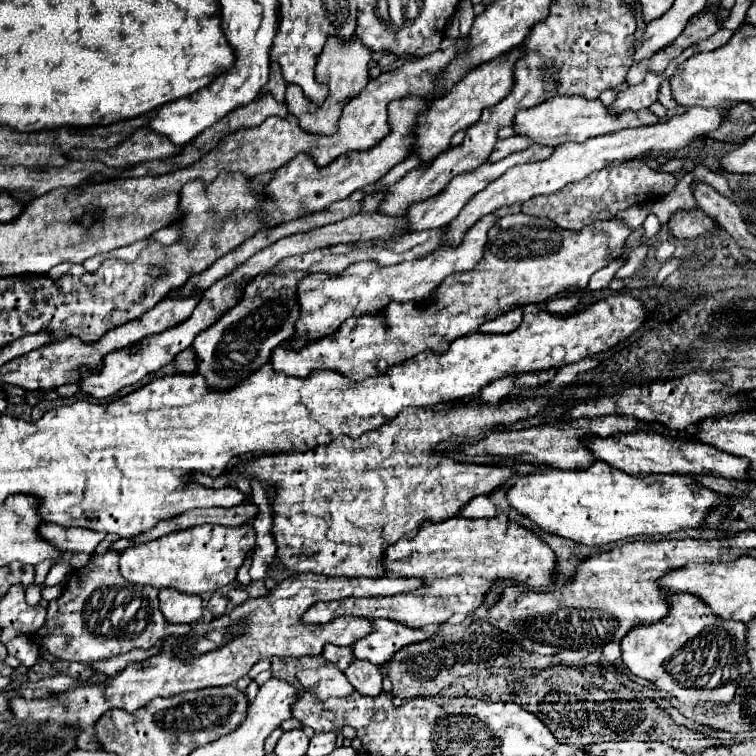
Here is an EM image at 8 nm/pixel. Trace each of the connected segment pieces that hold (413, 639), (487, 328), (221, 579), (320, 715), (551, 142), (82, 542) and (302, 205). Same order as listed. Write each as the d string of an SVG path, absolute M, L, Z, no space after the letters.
M382 620L382 626L376 632L358 640L352 648L356 658L368 660L380 666L380 664L386 664L386 660L392 660L392 656L400 648L428 640L434 634L436 634L436 626L430 626L430 630L422 630L422 628L416 630L394 620Z
M515 308L500 316L498 320L490 320L484 326L480 326L480 332L492 332L492 334L508 334L514 332L522 322L522 308Z
M204 524L190 530L180 530L164 538L128 548L120 554L120 572L128 582L150 584L154 588L176 588L186 594L204 594L194 590L216 592L236 580L238 568L256 546L256 532L252 526L216 526Z
M304 694L294 704L294 718L298 718L304 726L314 728L314 732L334 732L334 722L330 720L330 712L324 702L314 702L312 696Z
M554 96L552 100L538 104L538 108L528 108L524 112L518 112L512 128L518 136L528 136L532 142L540 146L556 148L558 144L584 142L598 134L610 134L620 128L638 128L638 126L656 124L656 122L658 118L650 110L624 112L620 116L610 116L608 108L600 100L580 100L580 96Z
M44 522L40 526L40 536L60 548L62 552L86 552L92 554L94 548L104 540L104 532L92 532L88 528L66 528L58 524L48 524Z
M408 96L404 100L392 102L388 106L392 132L380 144L376 144L374 148L370 148L366 152L352 152L352 154L340 156L338 160L334 160L330 166L324 166L324 168L318 168L312 158L308 158L306 154L300 154L294 160L290 160L288 164L284 164L282 168L278 168L274 178L266 184L264 192L280 208L280 212L282 212L280 220L290 222L290 220L296 220L304 214L320 212L320 210L328 208L332 202L348 198L352 192L356 192L356 190L360 190L368 184L374 184L392 166L406 160L408 154L410 154L408 150L412 148L414 124L416 124L418 116L428 110L428 106L430 104L426 104L422 98L416 98L416 96Z

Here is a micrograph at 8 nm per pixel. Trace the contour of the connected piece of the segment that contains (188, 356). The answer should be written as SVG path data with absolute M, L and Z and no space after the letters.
M192 348L174 358L174 370L176 374L196 374L196 356L192 356Z

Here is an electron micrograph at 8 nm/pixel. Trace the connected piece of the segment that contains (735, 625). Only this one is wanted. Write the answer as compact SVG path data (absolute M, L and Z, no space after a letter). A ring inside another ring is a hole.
M672 594L670 596L670 614L648 626L636 626L632 632L628 632L622 640L622 662L626 668L640 678L646 678L654 682L660 690L670 692L680 702L694 706L698 702L714 702L714 704L730 704L734 700L738 684L748 676L748 658L744 652L744 640L746 640L746 624L744 622L732 622L732 620L720 620L716 614L708 612L708 606L704 600L692 594ZM692 656L698 656L698 668L692 666Z

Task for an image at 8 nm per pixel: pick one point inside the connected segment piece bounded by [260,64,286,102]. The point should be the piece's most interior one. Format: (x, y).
(276, 86)

